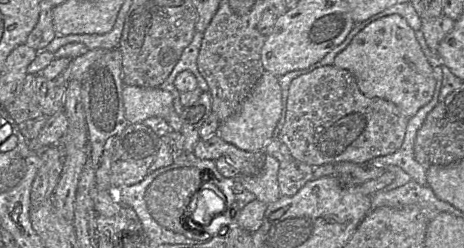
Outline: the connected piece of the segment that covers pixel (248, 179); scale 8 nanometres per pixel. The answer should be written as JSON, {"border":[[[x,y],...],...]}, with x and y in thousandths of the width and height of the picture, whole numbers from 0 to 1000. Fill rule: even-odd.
{"border":[[[575,621],[571,661],[554,706],[515,702],[511,726],[530,766],[545,778],[552,802],[578,827],[606,790],[597,718],[601,681],[601,649]]]}

